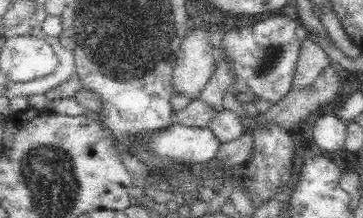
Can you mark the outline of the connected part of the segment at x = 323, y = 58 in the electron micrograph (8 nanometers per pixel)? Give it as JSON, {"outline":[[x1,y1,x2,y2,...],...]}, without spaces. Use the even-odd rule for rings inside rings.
{"outline":[[309,39,301,41,301,49,297,60,292,89,302,90,311,87,318,78,324,67,332,65,328,55,317,44]]}

